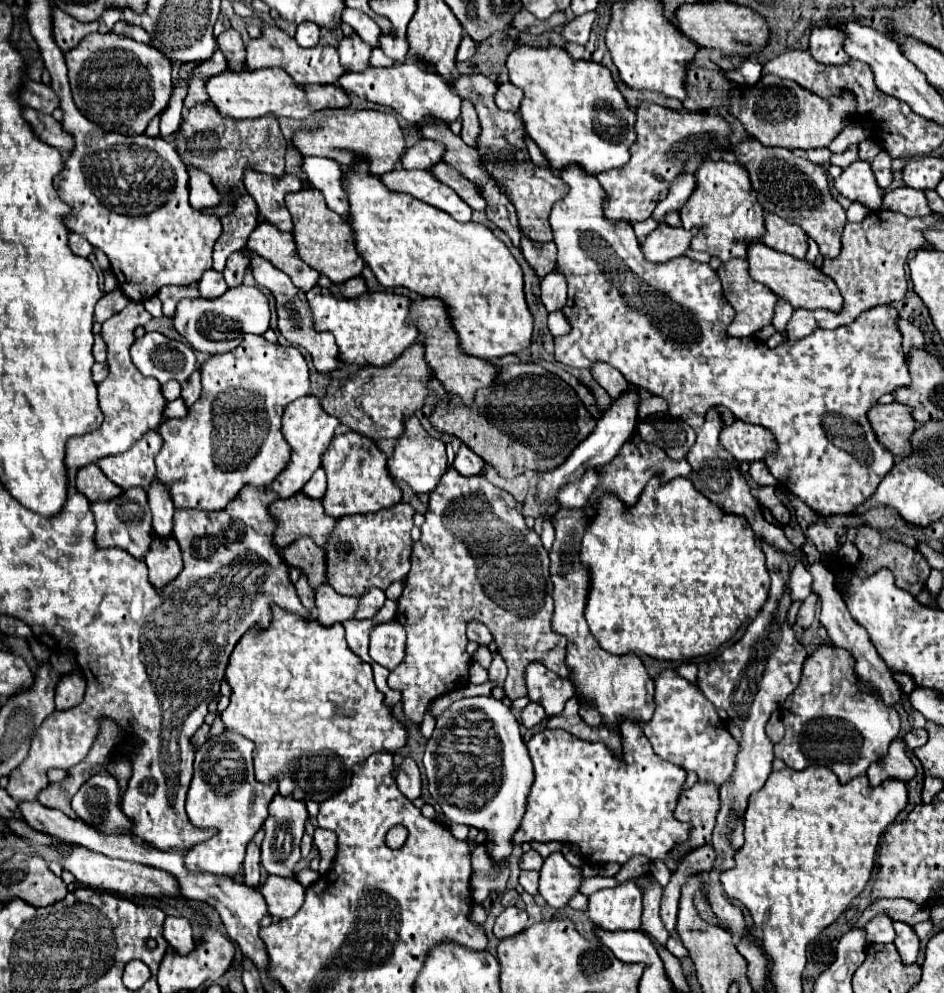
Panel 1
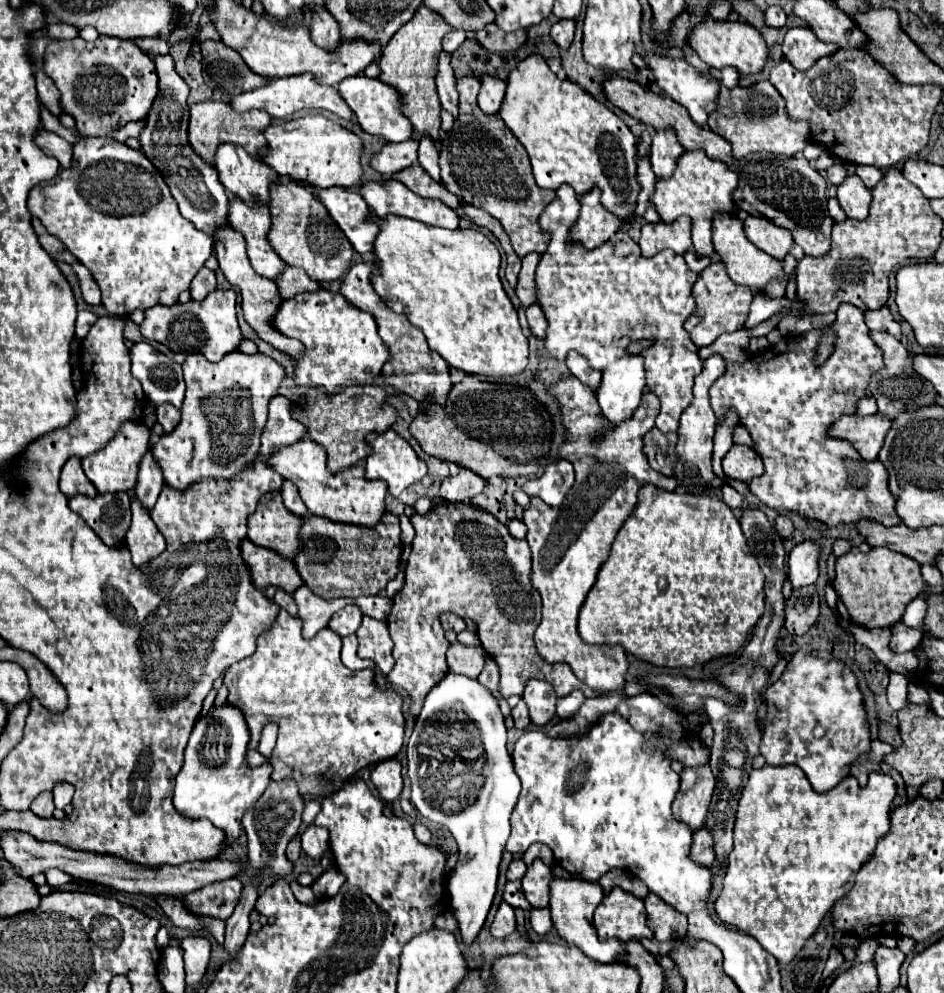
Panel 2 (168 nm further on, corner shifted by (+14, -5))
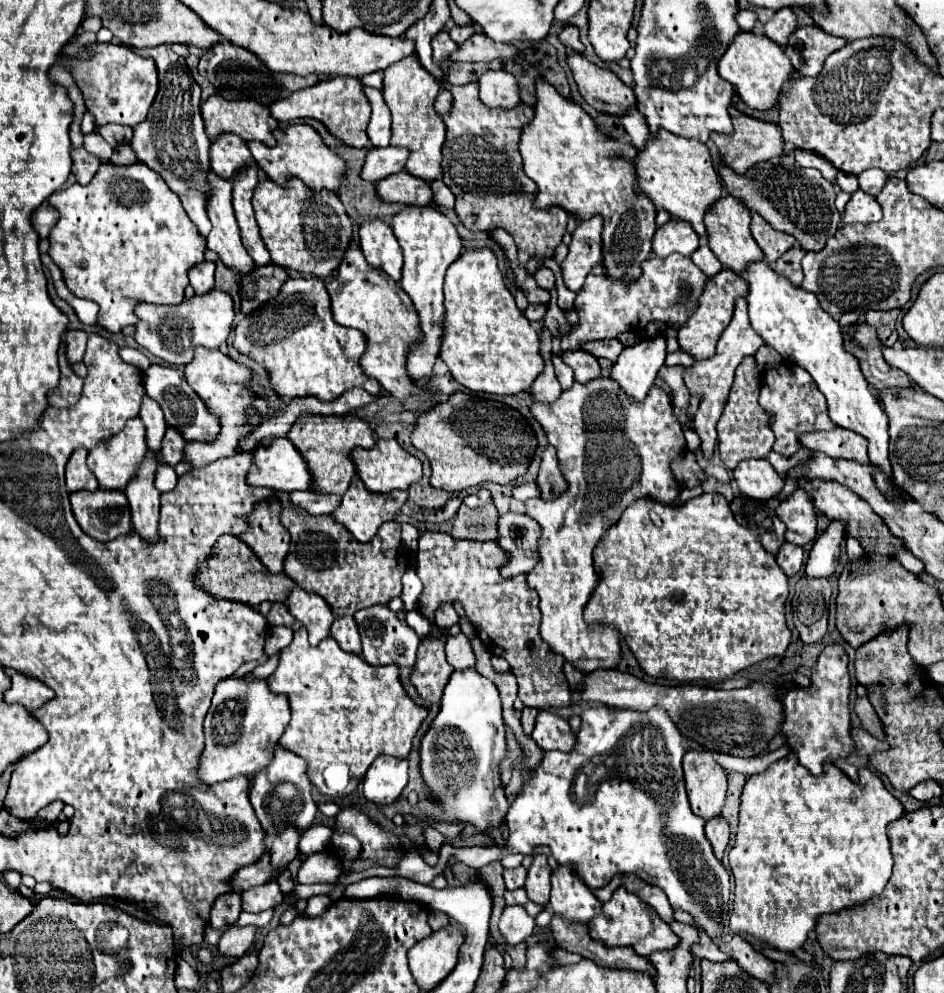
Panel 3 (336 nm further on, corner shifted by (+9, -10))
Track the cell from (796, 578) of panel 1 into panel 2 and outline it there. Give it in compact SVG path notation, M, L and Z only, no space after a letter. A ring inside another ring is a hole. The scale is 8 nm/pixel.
M806 540L798 544L788 558L788 578L794 584L794 588L814 584L818 580L818 560L822 554L822 546L816 544L814 540Z

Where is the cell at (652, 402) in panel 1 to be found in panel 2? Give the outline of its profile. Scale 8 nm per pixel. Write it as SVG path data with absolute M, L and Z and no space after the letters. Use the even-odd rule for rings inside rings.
M570 376L552 384L548 392L558 400L564 426L564 444L560 446L558 456L574 466L576 482L560 506L548 508L538 498L530 498L530 504L524 508L522 520L528 526L526 540L532 550L530 580L542 596L542 622L536 628L534 640L542 658L552 664L566 662L576 678L580 678L592 690L612 692L624 688L626 684L626 652L620 646L586 644L576 632L576 622L580 602L586 600L586 594L596 582L598 570L606 562L610 546L616 538L616 532L624 524L624 518L628 518L632 506L636 506L640 486L652 482L666 492L673 492L676 488L676 480L652 470L646 454L642 452L642 438L655 425L660 400L648 390L642 396L642 402L636 408L634 416L616 424L616 428L612 428L610 432L612 424L602 416L596 400L596 390L584 386L580 380Z

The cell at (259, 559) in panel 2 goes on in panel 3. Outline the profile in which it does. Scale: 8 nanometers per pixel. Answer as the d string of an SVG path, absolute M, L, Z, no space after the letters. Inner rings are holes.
M223 535L217 541L217 547L213 549L213 557L199 567L197 583L205 591L215 595L217 599L233 599L233 601L247 603L251 607L257 607L263 601L283 601L285 603L289 597L289 591L295 587L295 583L285 573L275 575L275 573L267 571L267 567L263 567L259 557L251 551L251 547L233 535Z

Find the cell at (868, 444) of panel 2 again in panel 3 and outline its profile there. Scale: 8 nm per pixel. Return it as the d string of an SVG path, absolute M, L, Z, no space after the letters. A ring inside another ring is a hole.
M843 427L823 433L803 433L799 441L803 447L809 447L811 451L821 451L835 459L843 457L859 463L869 463L865 439L861 439L861 435L853 431L845 431Z

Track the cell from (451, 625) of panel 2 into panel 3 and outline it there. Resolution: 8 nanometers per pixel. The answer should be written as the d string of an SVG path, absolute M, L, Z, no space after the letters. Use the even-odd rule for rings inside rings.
M449 603L441 605L441 607L437 609L437 613L435 613L435 623L437 623L439 627L443 627L443 629L449 629L451 625L459 623L459 615L455 613L453 605L449 605Z

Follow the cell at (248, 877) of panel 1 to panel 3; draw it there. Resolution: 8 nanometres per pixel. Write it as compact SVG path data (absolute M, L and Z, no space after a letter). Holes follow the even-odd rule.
M231 891L225 895L219 895L211 907L211 919L209 923L219 929L227 923L235 923L241 913L241 893Z

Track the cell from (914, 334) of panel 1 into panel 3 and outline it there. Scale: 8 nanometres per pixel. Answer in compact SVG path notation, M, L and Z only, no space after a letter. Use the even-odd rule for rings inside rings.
M869 311L869 313L865 313L865 317L867 317L867 323L877 329L877 335L883 341L883 345L893 347L893 343L897 341L897 331L895 331L897 313L895 311L889 311L889 313Z

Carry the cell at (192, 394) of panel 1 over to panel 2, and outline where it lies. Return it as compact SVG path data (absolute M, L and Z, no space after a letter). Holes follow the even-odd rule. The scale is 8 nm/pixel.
M158 406L156 416L158 416L158 424L162 426L164 434L170 434L180 422L180 412L174 406Z

